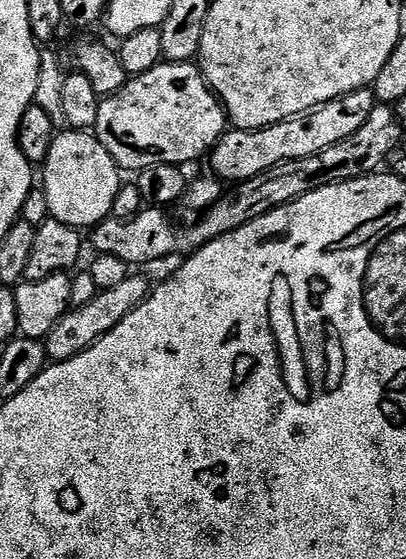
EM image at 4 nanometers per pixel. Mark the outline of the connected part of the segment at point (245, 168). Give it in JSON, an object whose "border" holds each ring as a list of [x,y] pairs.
{"border":[[[362,87],[339,99],[323,103],[305,115],[296,115],[293,119],[263,127],[259,131],[228,130],[219,144],[209,152],[211,167],[216,171],[212,172],[220,180],[232,179],[232,184],[238,185],[245,179],[252,179],[273,169],[278,163],[313,157],[337,145],[337,141],[353,137],[353,133],[357,133],[357,129],[361,129],[361,125],[369,121],[369,113],[373,113],[376,105],[374,90],[371,87]]]}

